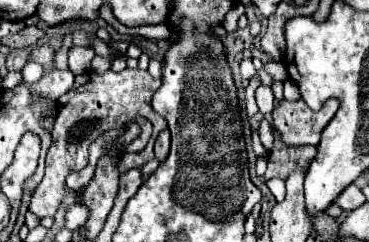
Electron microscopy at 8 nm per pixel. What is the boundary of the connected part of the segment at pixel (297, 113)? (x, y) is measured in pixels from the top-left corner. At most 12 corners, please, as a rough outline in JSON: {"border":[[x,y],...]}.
{"border":[[281,100],[271,128],[285,146],[317,146],[339,102],[313,112],[305,100]]}

